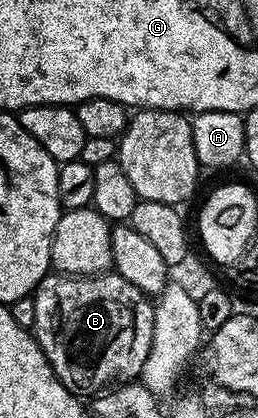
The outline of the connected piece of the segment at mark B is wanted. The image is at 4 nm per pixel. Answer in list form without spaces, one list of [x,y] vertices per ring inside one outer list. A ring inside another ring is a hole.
[[[108,270],[98,276],[48,274],[35,287],[35,327],[33,335],[60,382],[71,392],[99,394],[120,382],[131,382],[140,375],[153,342],[155,305],[133,282],[125,282],[118,272]]]

